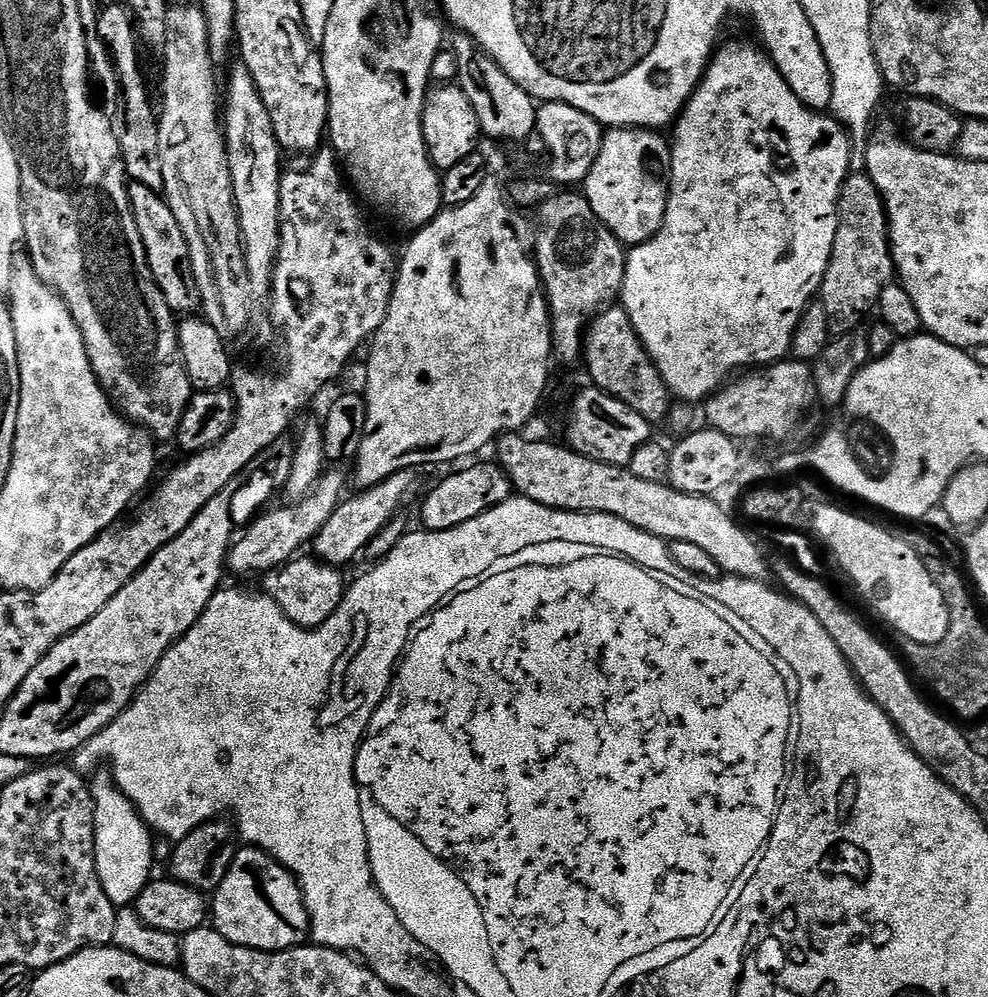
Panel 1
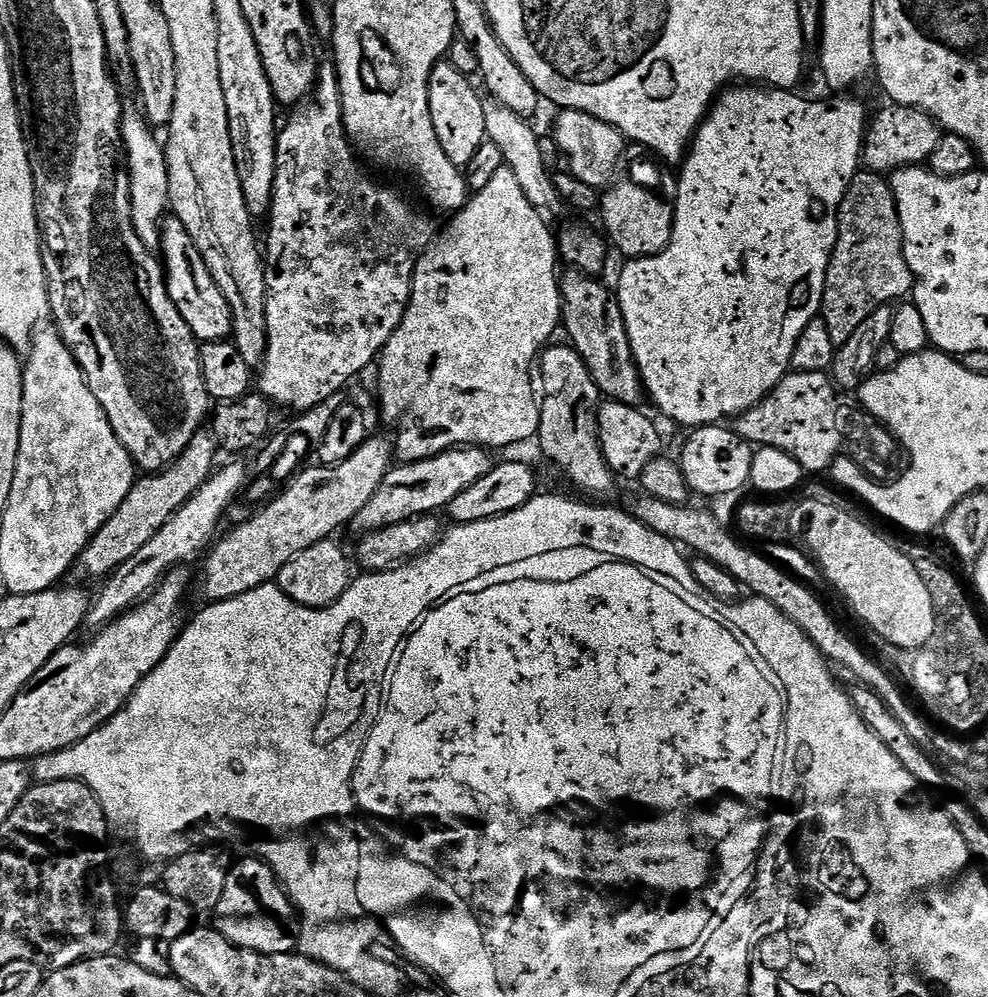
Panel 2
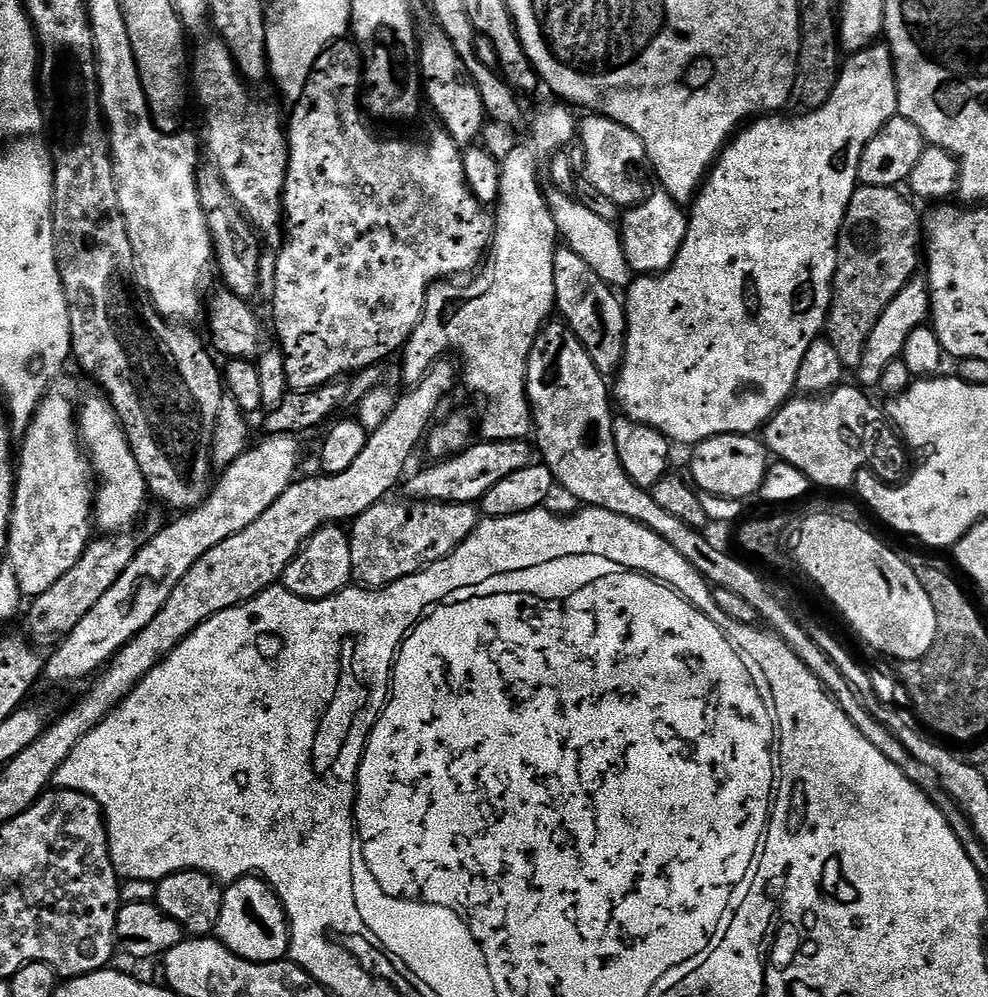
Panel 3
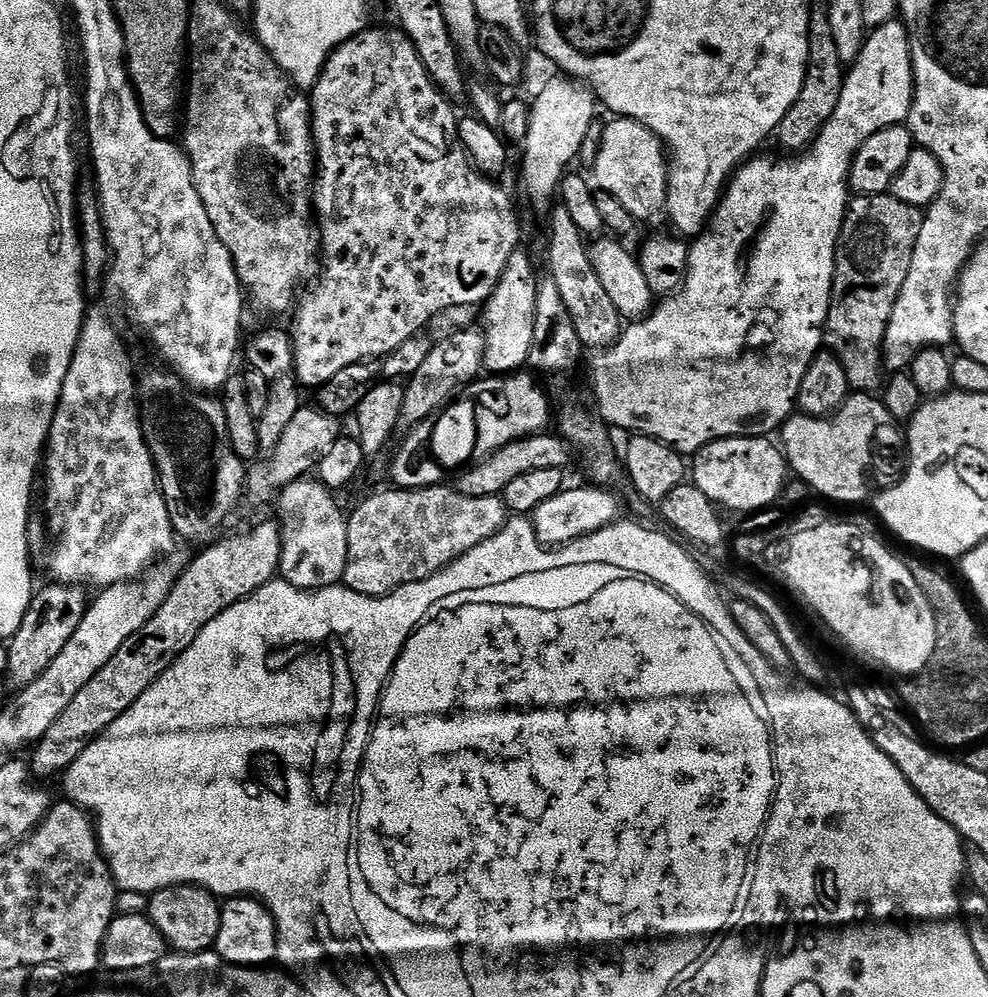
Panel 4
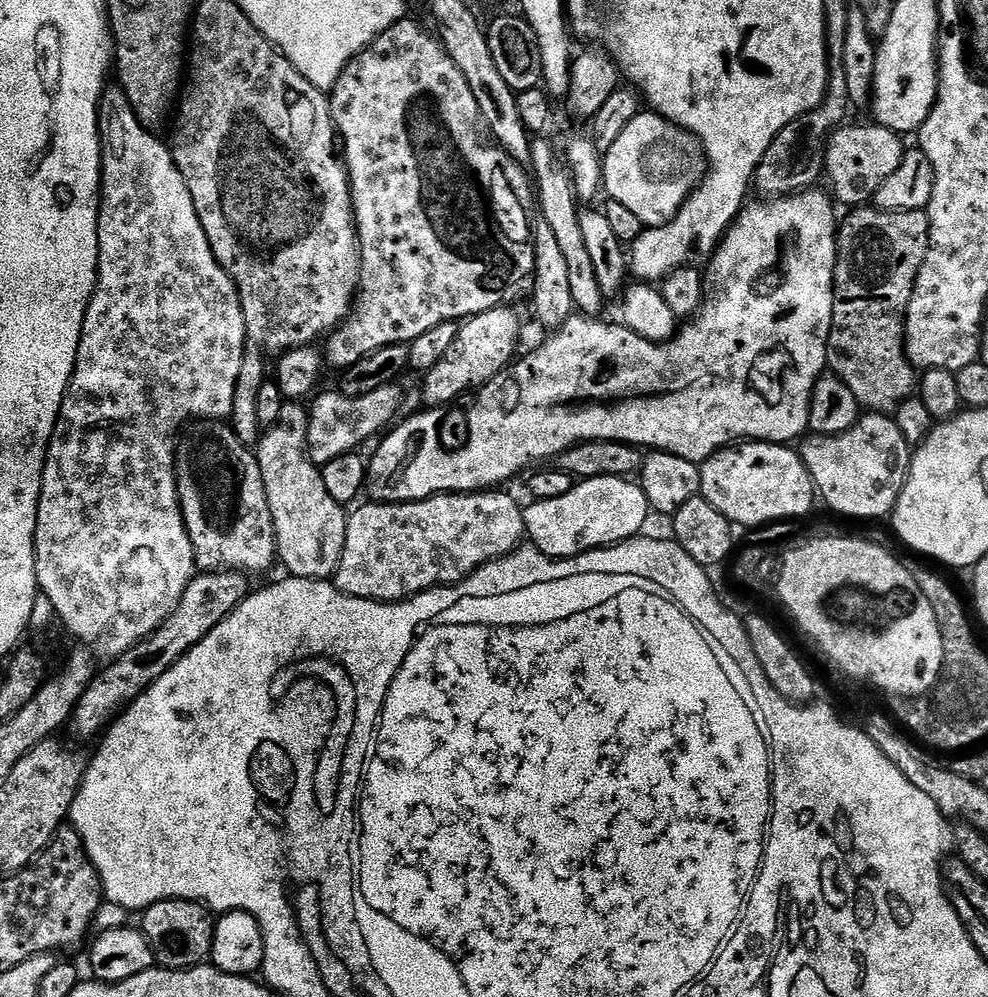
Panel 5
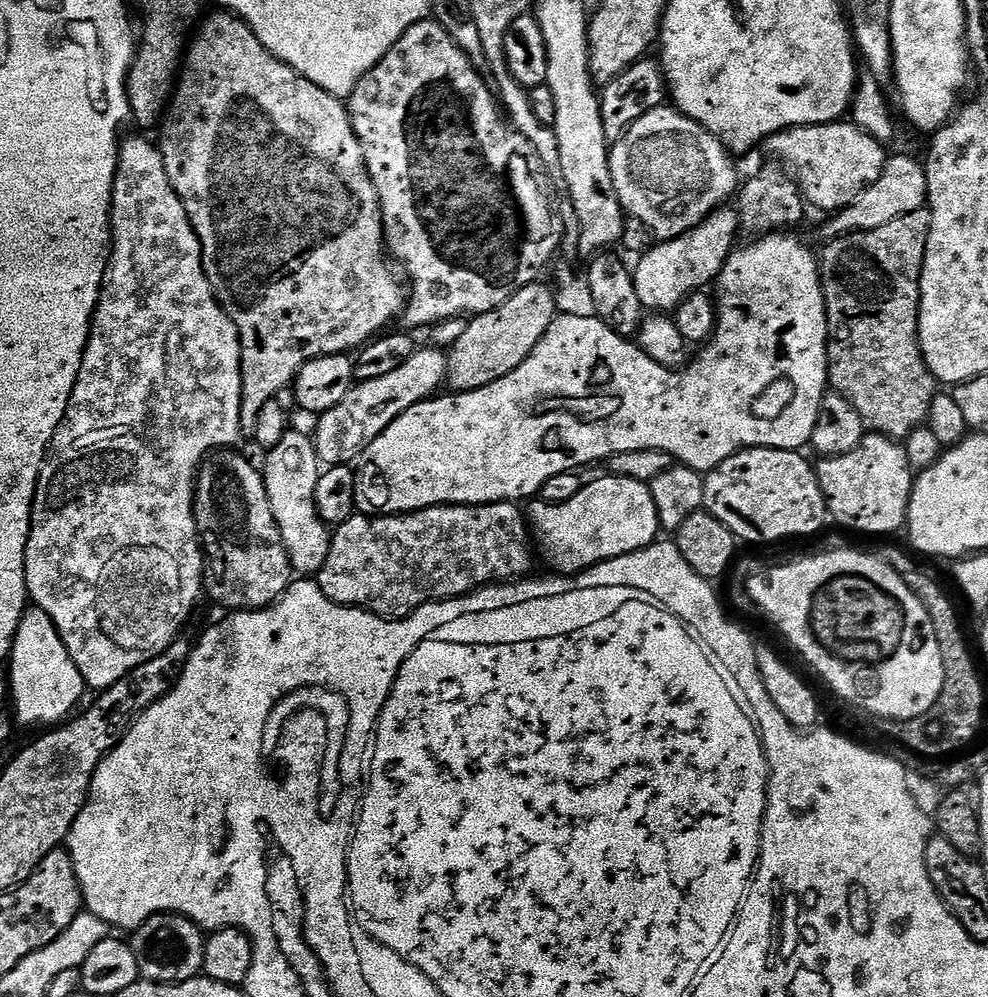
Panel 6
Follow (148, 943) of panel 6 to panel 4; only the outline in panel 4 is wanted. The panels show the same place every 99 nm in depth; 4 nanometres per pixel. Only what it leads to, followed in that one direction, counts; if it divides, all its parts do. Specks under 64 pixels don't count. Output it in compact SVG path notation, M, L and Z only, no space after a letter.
M179 884L163 888L148 897L149 920L158 926L169 949L176 954L198 954L215 949L218 930L222 926L221 901L196 884Z

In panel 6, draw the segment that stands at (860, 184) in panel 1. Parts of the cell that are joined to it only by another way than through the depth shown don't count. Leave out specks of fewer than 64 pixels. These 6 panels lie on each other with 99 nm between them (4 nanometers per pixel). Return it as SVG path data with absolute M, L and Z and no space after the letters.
M927 207L914 210L914 214L906 214L902 218L894 218L894 222L886 222L886 226L878 226L878 230L850 232L846 236L837 236L819 257L820 285L824 291L824 305L828 319L828 383L831 391L838 393L854 410L858 410L858 418L862 418L865 429L878 436L889 436L891 440L904 442L916 428L927 421L928 411L938 394L938 381L930 374L926 362L922 358L922 350L918 342L918 314L920 313L920 279L926 254L926 238L930 238L930 218L932 213Z

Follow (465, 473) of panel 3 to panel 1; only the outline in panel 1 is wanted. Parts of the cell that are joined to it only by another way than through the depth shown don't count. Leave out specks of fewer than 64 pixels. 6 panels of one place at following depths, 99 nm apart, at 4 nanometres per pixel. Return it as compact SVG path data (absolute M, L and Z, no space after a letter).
M412 470L399 472L386 478L378 486L357 491L355 493L357 496L349 495L341 499L334 514L330 514L326 526L318 530L315 540L310 545L315 559L333 566L345 566L344 564L350 563L359 552L361 555L374 538L374 534L378 534L378 530L382 530L382 526L386 526L388 520L397 519L399 512L396 511L403 506L404 499L416 488L416 476L417 473Z

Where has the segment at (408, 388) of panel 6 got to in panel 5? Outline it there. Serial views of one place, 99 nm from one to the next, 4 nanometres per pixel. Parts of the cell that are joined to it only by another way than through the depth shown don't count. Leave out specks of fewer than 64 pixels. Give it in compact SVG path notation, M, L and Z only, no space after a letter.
M393 382L378 390L370 390L365 396L346 396L340 390L321 391L311 401L308 418L308 450L313 464L323 466L334 462L334 458L342 458L347 452L356 452L359 444L366 443L371 436L379 437L397 419L396 411L404 400L400 386Z

